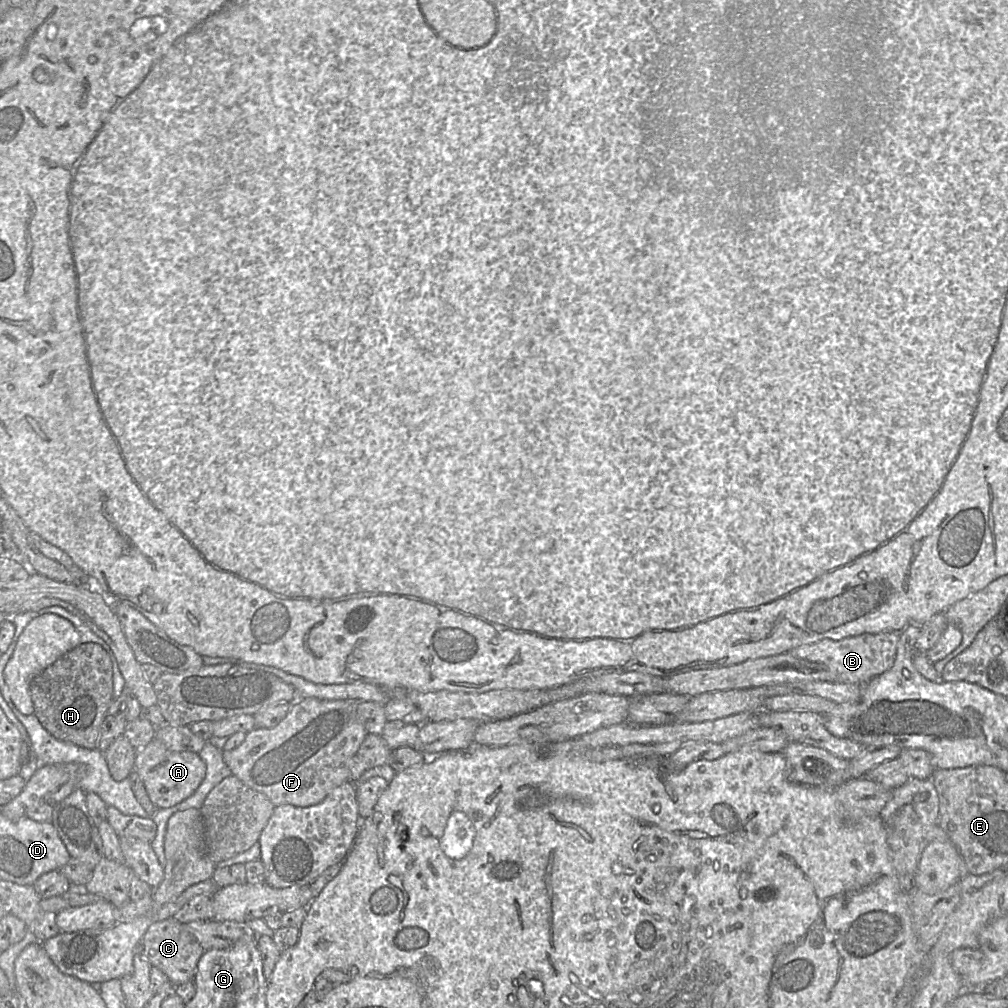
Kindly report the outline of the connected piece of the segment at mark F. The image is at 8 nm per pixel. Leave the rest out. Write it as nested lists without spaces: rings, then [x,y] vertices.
[[[298,698],[290,707],[289,712],[285,718],[273,728],[255,728],[246,734],[245,740],[235,749],[223,751],[222,757],[224,762],[232,771],[232,774],[240,779],[244,784],[250,788],[263,793],[275,805],[290,804],[296,807],[308,807],[320,803],[335,787],[350,782],[350,767],[351,759],[359,750],[365,737],[368,735],[363,724],[357,718],[355,704],[358,701],[348,700],[322,700],[318,698]]]

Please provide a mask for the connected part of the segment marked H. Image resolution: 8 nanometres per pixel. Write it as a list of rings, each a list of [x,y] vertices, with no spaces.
[[[81,643],[45,668],[30,683],[34,715],[56,739],[97,749],[99,730],[113,698],[113,668],[109,654],[97,643]]]

